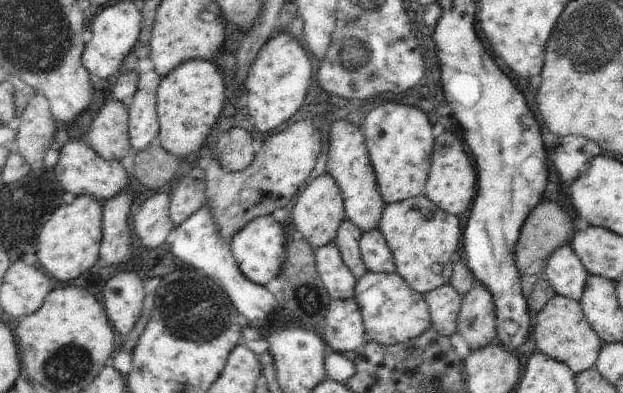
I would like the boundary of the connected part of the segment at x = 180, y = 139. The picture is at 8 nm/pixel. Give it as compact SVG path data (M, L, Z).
M191 60L177 66L158 85L156 110L160 130L156 143L169 153L191 159L214 129L225 105L225 85L215 61Z

